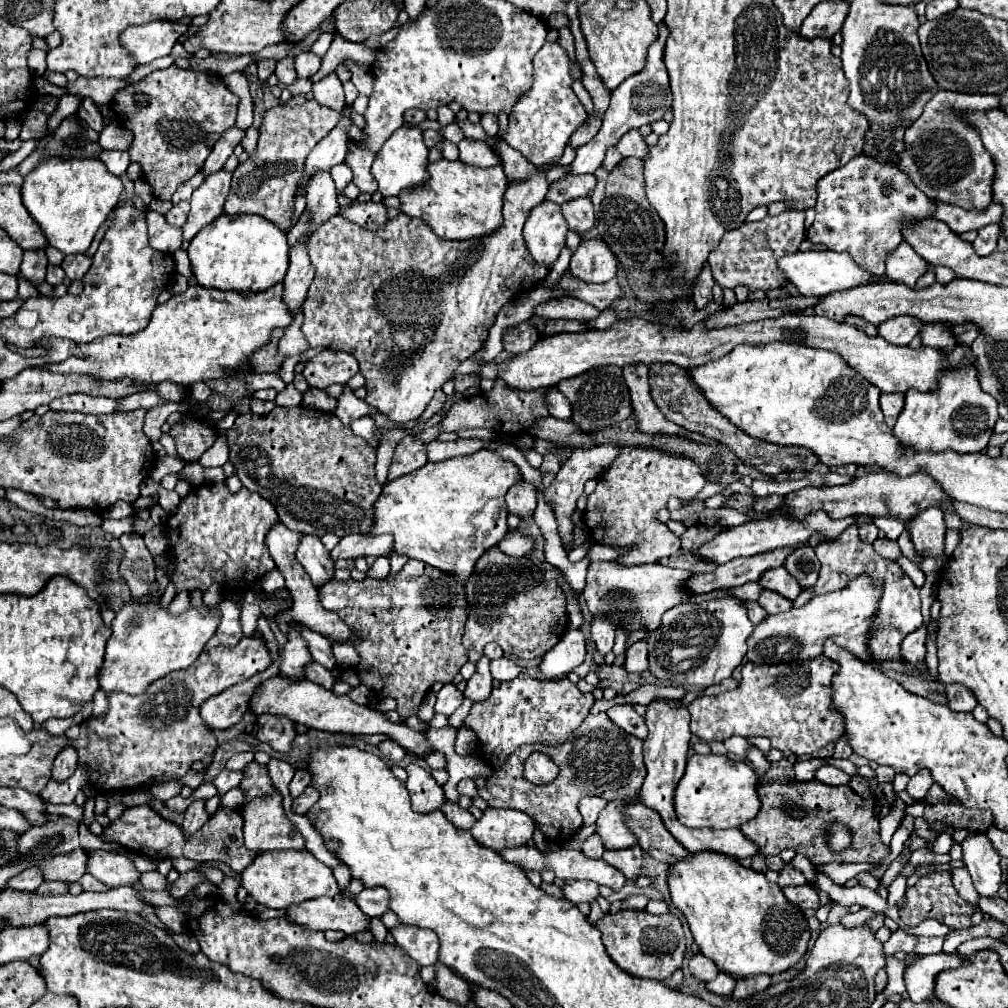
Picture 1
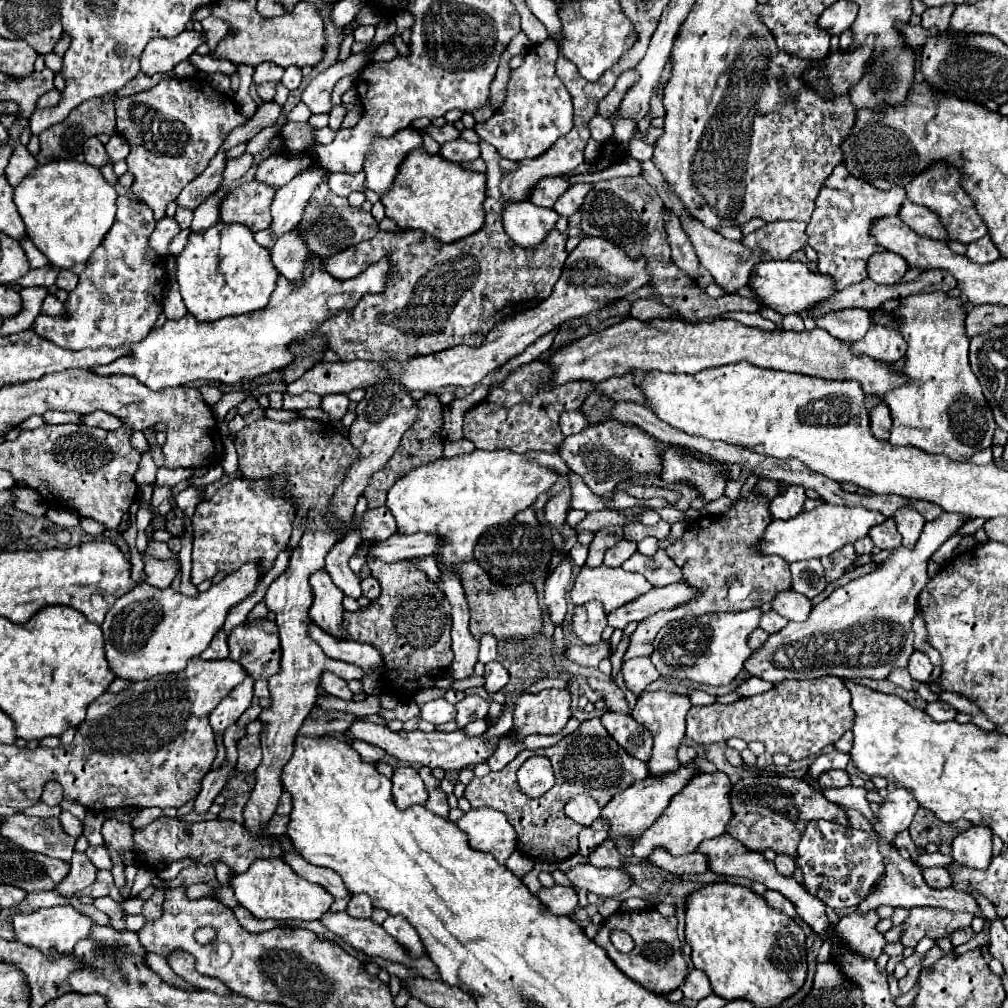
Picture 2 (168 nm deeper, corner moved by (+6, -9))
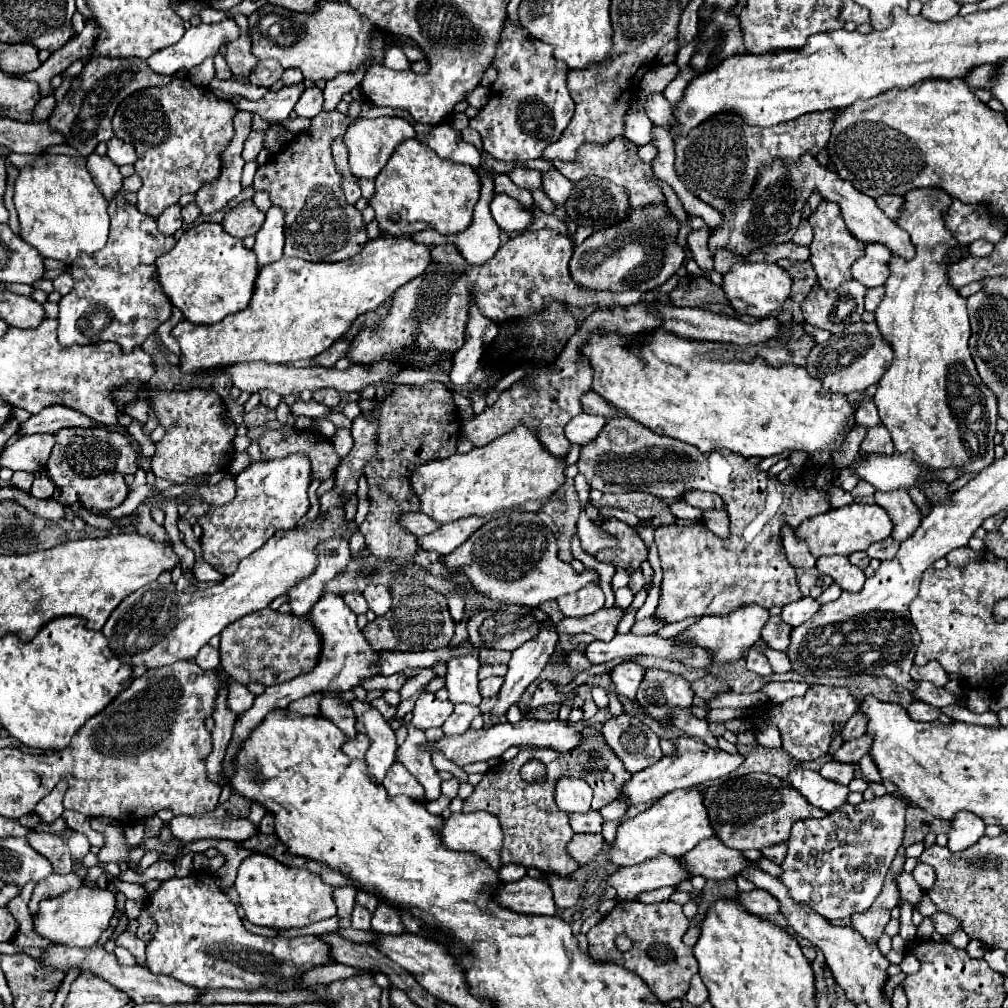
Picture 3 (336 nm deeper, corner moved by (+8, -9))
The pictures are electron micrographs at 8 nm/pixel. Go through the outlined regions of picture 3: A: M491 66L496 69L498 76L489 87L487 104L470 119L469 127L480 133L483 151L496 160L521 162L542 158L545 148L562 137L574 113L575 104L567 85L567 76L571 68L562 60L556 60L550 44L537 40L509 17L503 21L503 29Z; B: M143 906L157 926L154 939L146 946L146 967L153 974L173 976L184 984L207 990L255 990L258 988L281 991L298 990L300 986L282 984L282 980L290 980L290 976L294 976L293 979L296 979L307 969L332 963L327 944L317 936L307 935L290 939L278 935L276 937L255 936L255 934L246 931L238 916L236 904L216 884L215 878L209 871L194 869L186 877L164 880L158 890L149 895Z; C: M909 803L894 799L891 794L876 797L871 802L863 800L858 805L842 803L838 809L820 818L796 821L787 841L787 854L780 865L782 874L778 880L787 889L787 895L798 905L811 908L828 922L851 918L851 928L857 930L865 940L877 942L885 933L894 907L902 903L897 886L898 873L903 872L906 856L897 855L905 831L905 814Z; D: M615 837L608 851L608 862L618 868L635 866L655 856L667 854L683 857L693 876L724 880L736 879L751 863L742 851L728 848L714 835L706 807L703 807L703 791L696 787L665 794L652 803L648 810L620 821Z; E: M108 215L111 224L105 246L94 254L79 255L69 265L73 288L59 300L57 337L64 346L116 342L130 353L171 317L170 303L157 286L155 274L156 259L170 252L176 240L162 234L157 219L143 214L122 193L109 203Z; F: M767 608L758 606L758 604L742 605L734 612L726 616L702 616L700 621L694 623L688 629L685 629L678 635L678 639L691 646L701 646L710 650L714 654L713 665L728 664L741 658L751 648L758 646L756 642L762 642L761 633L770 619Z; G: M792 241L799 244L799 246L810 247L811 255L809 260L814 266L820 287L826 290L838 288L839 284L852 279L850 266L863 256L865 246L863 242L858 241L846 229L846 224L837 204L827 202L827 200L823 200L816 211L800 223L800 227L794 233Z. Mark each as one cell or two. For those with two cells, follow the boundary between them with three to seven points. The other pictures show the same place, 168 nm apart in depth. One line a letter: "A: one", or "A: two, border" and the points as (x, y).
A: one
B: one
C: two, border (897, 855), (891, 861), (886, 872), (881, 892), (869, 908), (850, 917)
D: two, border (715, 835), (702, 839), (683, 857)
E: one
F: one
G: two, border (807, 219), (812, 228), (812, 238), (809, 245)

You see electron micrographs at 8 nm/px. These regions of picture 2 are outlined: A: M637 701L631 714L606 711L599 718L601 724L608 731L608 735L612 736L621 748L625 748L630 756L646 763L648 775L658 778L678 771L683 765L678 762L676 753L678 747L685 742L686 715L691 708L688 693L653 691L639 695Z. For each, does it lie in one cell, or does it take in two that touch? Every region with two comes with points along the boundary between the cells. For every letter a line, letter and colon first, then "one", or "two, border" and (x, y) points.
A: two, border (631, 714), (631, 717), (637, 723), (640, 723), (651, 735), (652, 746), (646, 763)

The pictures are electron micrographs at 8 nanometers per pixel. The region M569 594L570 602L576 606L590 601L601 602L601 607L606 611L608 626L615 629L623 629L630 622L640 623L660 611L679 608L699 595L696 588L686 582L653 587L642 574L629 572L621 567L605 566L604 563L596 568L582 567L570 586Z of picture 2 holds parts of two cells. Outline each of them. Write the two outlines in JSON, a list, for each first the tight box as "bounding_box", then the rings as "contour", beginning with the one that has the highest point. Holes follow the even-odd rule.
[{"bounding_box":[570,563,652,615],"contour":[[[604,563],[596,568],[582,567],[579,574],[570,586],[570,602],[576,606],[589,603],[590,601],[601,602],[601,607],[606,611],[606,615],[611,614],[624,604],[632,603],[632,600],[646,594],[652,589],[651,582],[646,580],[642,574],[629,572],[621,567],[605,566]]]},{"bounding_box":[607,582,699,629],"contour":[[[686,582],[668,584],[662,587],[652,587],[649,592],[624,604],[607,615],[608,626],[623,629],[630,622],[642,622],[657,612],[679,608],[696,599],[699,593],[696,588]]]}]

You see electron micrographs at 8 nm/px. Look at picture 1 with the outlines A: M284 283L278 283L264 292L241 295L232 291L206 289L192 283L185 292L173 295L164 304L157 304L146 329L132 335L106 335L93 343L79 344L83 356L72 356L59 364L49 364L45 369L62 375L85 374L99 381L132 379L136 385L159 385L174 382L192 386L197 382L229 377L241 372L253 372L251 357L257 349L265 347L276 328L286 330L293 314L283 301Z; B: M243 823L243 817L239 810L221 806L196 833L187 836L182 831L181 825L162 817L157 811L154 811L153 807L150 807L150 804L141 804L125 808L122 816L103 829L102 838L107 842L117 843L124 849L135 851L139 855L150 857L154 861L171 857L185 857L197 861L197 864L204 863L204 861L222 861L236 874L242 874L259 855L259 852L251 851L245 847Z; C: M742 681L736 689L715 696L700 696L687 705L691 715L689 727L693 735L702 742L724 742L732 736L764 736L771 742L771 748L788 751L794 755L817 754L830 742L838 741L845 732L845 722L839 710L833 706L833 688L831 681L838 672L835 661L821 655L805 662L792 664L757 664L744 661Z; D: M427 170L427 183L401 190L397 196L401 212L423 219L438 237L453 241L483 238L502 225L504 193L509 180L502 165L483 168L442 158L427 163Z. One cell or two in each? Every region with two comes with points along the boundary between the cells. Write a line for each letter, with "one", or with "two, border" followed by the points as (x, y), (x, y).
A: one
B: one
C: one
D: one

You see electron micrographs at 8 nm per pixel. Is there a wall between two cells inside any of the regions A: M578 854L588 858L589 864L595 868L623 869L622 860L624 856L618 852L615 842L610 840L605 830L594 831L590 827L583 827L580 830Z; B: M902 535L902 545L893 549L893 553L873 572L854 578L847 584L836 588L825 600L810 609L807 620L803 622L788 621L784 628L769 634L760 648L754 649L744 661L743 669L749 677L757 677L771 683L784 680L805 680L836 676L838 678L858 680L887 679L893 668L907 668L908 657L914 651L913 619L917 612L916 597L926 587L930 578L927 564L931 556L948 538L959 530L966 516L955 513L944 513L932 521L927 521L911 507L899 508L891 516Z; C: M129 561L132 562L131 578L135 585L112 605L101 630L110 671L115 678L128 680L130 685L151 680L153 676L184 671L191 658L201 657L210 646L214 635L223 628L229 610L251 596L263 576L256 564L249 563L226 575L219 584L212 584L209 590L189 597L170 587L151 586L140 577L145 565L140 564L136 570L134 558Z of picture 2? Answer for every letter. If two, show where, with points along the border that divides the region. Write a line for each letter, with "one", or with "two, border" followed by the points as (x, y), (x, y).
A: two, border (609, 837), (589, 856), (589, 859)
B: two, border (926, 520), (913, 547), (909, 548), (901, 545)
C: one

